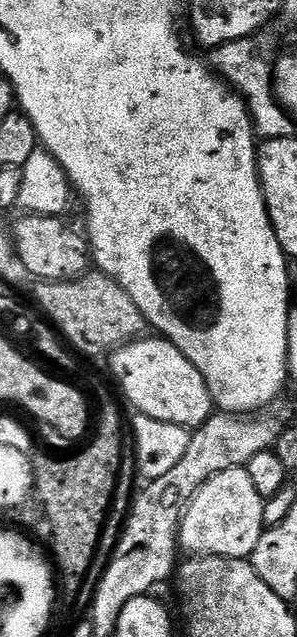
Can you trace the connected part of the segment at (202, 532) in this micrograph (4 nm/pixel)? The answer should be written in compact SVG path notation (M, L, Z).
M238 466L217 472L195 490L181 515L181 546L191 556L250 559L264 532L262 512L265 500L246 468Z

